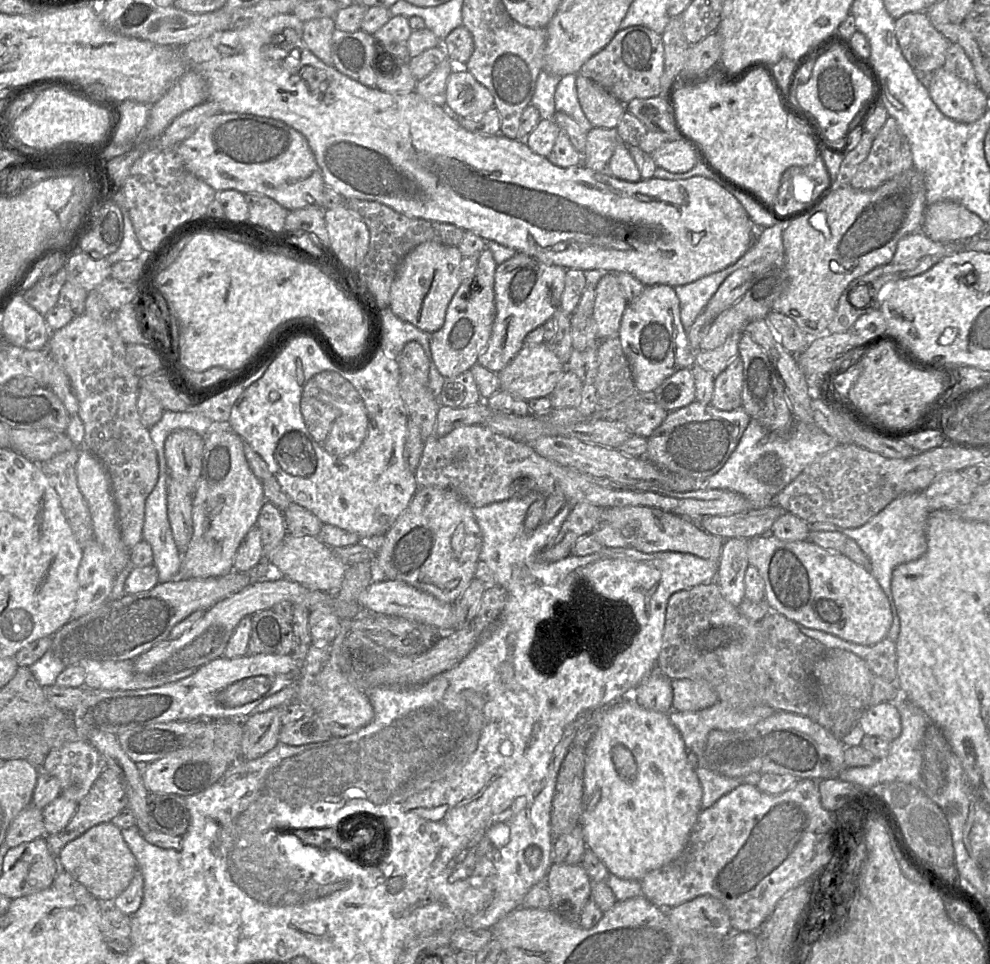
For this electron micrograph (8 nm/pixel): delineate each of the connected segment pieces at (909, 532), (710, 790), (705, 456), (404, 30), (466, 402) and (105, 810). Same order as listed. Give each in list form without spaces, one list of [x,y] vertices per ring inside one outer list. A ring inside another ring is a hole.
[[[924,492],[904,494],[893,500],[885,509],[857,528],[842,528],[831,523],[814,523],[810,531],[836,531],[852,538],[868,556],[871,572],[890,603],[893,622],[886,638],[896,642],[900,633],[900,619],[891,591],[892,573],[900,564],[922,557],[927,551],[926,525],[932,513]]]
[[[700,764],[696,769],[696,775],[703,791],[701,809],[705,809],[711,807],[722,796],[742,784],[756,786],[763,774],[753,772],[739,777],[727,777]]]
[[[694,401],[691,404],[669,411],[664,421],[647,437],[647,450],[643,458],[661,470],[667,470],[696,480],[706,480],[716,473],[728,460],[751,421],[740,406],[731,411],[721,411],[709,404]]]
[[[394,16],[374,35],[379,54],[388,54],[399,63],[408,63],[411,59],[408,51],[408,39],[412,33],[409,19]]]
[[[467,370],[457,376],[445,378],[437,400],[441,406],[451,408],[465,408],[479,403],[481,394],[472,372]]]
[[[106,768],[93,783],[88,794],[78,803],[76,813],[67,826],[57,834],[45,836],[49,850],[58,858],[66,844],[75,840],[93,826],[110,822],[126,807],[127,796],[121,778],[114,770]]]

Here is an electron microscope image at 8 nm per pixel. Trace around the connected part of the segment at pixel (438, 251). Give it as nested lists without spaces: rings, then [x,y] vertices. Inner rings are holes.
[[[424,242],[413,248],[401,262],[390,291],[390,309],[405,322],[434,333],[445,321],[447,307],[459,288],[460,263],[463,259],[457,246]]]

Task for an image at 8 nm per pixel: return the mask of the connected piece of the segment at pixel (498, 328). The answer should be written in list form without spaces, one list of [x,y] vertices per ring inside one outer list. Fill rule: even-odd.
[[[526,254],[516,255],[497,266],[494,275],[496,316],[492,334],[477,363],[498,373],[520,352],[525,336],[543,325],[559,308],[565,286],[566,269],[545,264]]]

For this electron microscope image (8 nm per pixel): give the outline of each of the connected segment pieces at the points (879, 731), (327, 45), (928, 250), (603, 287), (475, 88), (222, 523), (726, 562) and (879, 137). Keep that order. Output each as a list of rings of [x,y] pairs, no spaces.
[[[881,702],[865,709],[858,720],[864,734],[893,741],[901,733],[900,715],[895,706]]]
[[[334,17],[314,18],[303,23],[303,42],[326,65],[333,65],[331,40],[334,30]]]
[[[922,231],[901,238],[896,247],[892,263],[909,263],[925,256],[937,254],[945,248],[945,244],[935,242]]]
[[[604,273],[595,285],[595,302],[591,313],[598,341],[618,336],[623,312],[628,305],[616,273]]]
[[[454,66],[446,84],[446,106],[458,117],[473,117],[493,108],[494,98],[465,66]]]
[[[213,423],[213,429],[205,436],[203,468],[193,495],[193,536],[186,552],[181,556],[177,578],[221,577],[234,571],[237,550],[249,531],[257,525],[260,511],[266,502],[263,483],[249,467],[243,448],[243,440],[228,425]]]
[[[726,539],[718,562],[716,583],[723,597],[738,607],[745,599],[745,573],[750,565],[748,539]]]
[[[889,116],[875,135],[867,158],[856,168],[850,185],[872,190],[912,167],[909,141],[896,119]]]

